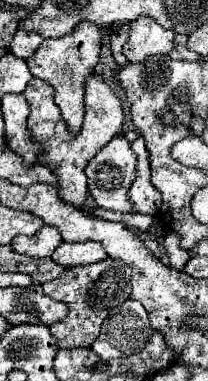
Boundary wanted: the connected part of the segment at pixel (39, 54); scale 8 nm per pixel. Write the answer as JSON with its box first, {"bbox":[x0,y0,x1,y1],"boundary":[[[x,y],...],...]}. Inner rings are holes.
{"bbox":[26,21,102,131],"boundary":[[[80,21],[72,33],[62,35],[58,39],[44,39],[42,45],[38,47],[38,51],[26,59],[30,71],[34,77],[40,77],[44,81],[48,81],[56,95],[56,105],[62,111],[64,121],[68,123],[68,129],[78,131],[82,117],[84,117],[84,79],[92,73],[94,65],[98,63],[98,55],[100,55],[100,47],[102,47],[102,33],[100,27],[92,21]]]}

